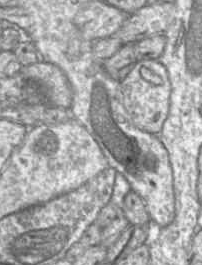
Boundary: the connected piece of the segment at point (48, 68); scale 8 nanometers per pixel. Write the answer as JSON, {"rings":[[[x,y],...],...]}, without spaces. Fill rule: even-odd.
{"rings":[[[40,60],[22,67],[21,73],[40,86],[46,100],[54,106],[70,109],[73,92],[70,83],[57,66]]]}

